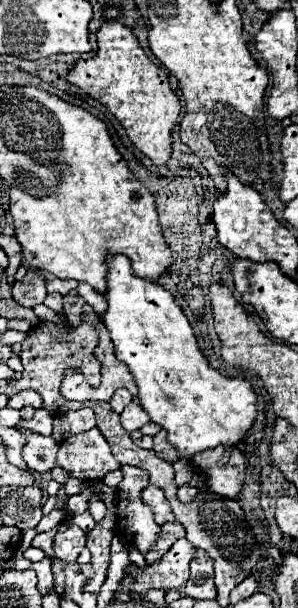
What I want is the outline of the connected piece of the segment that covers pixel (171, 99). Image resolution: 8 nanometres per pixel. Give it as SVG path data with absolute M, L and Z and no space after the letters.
M118 21L102 23L96 55L90 59L78 59L66 79L114 113L130 141L148 155L154 165L164 165L170 159L170 129L180 115L180 99L170 89L168 73L152 63L132 29Z

